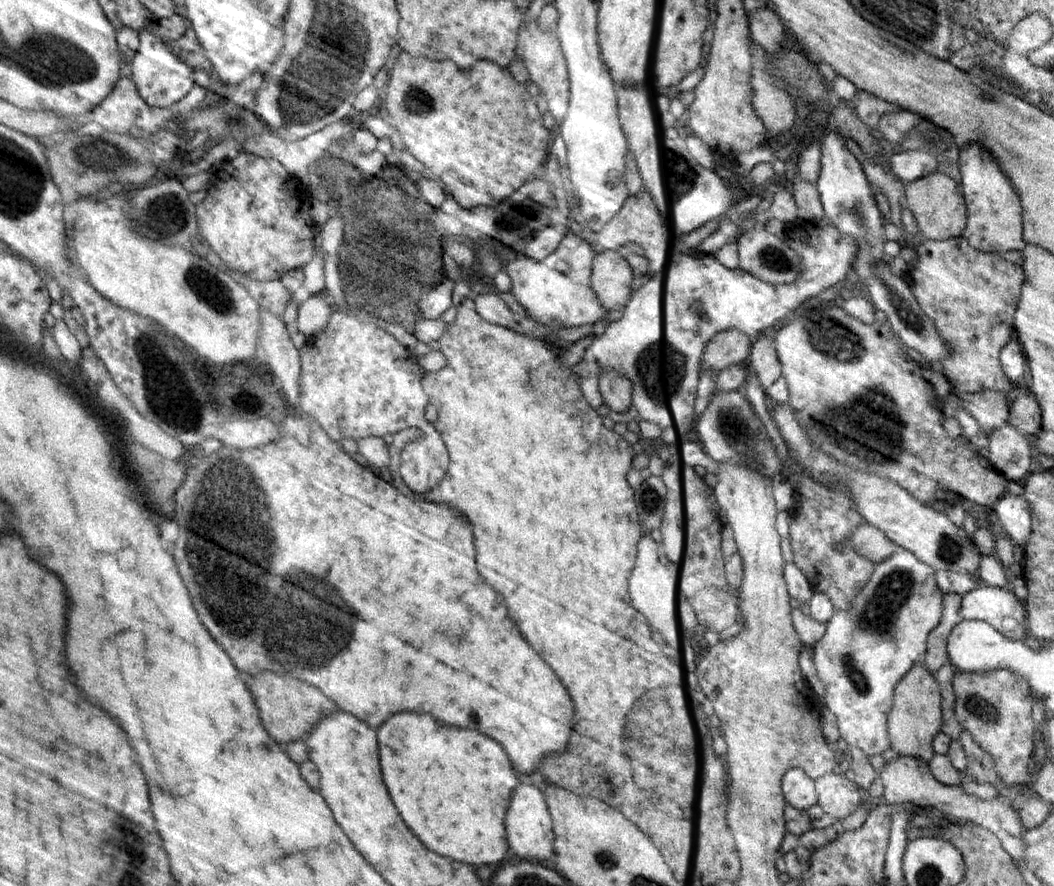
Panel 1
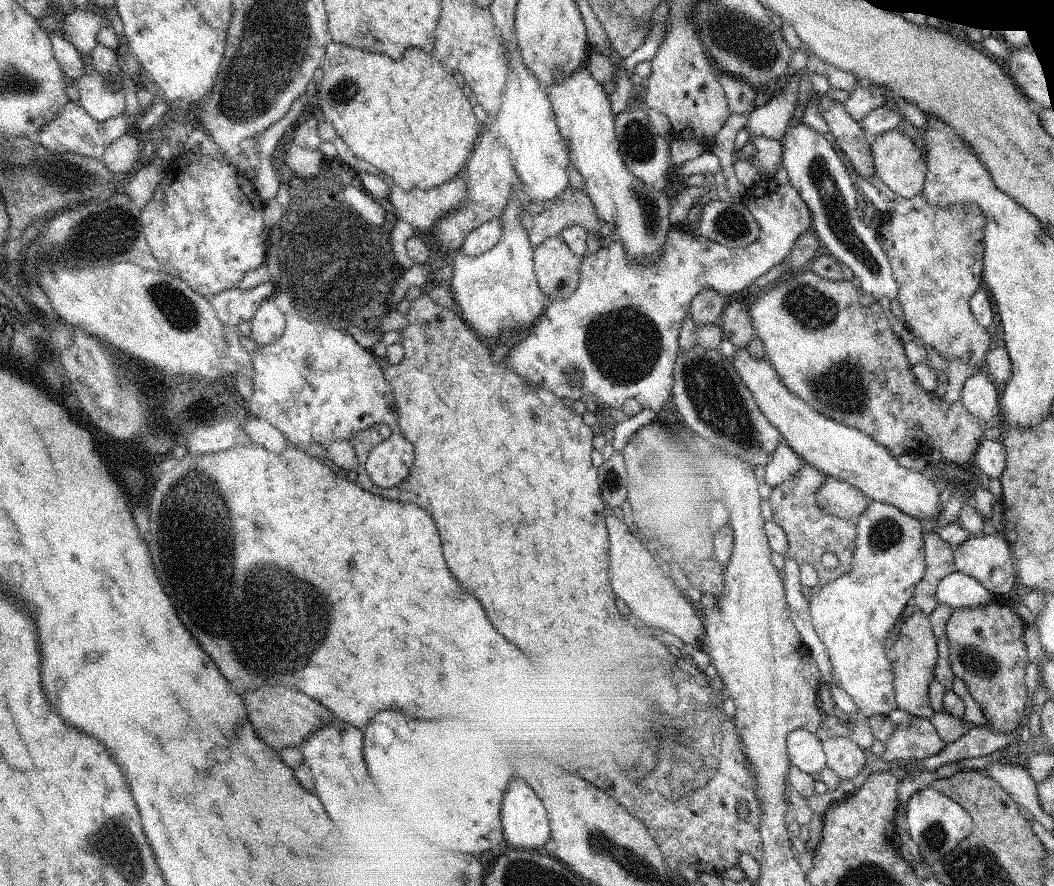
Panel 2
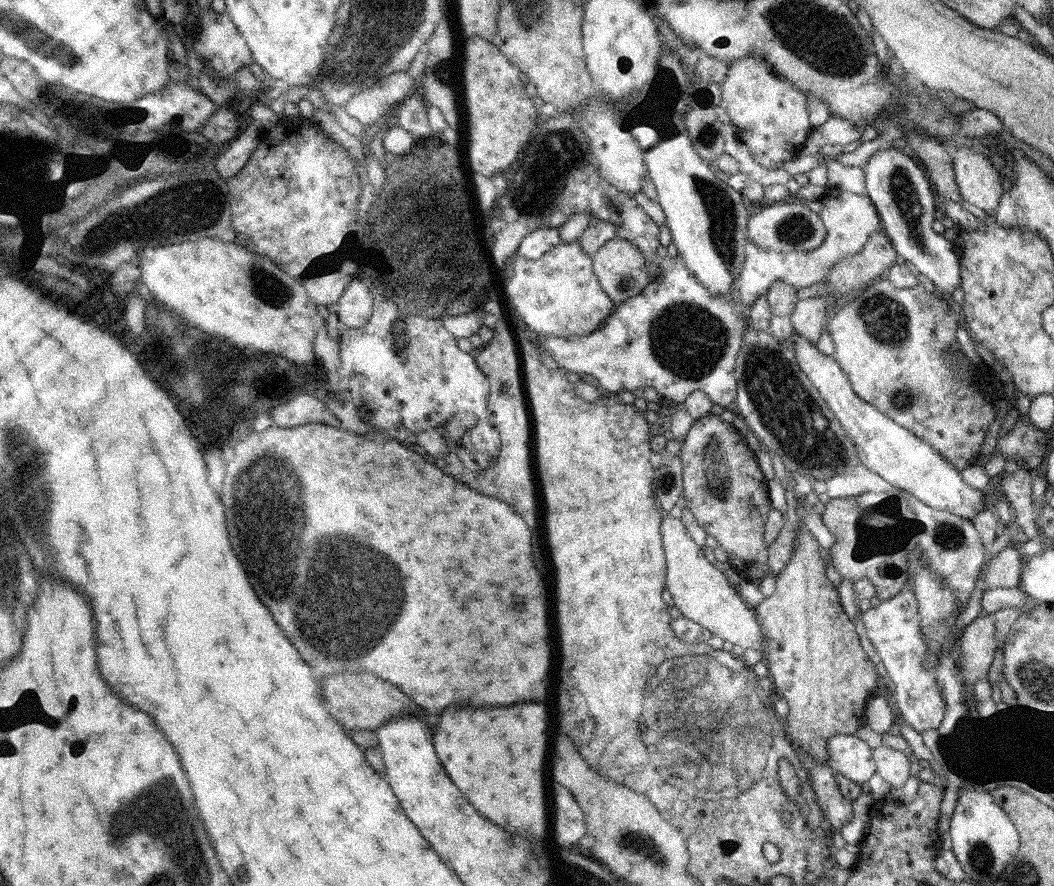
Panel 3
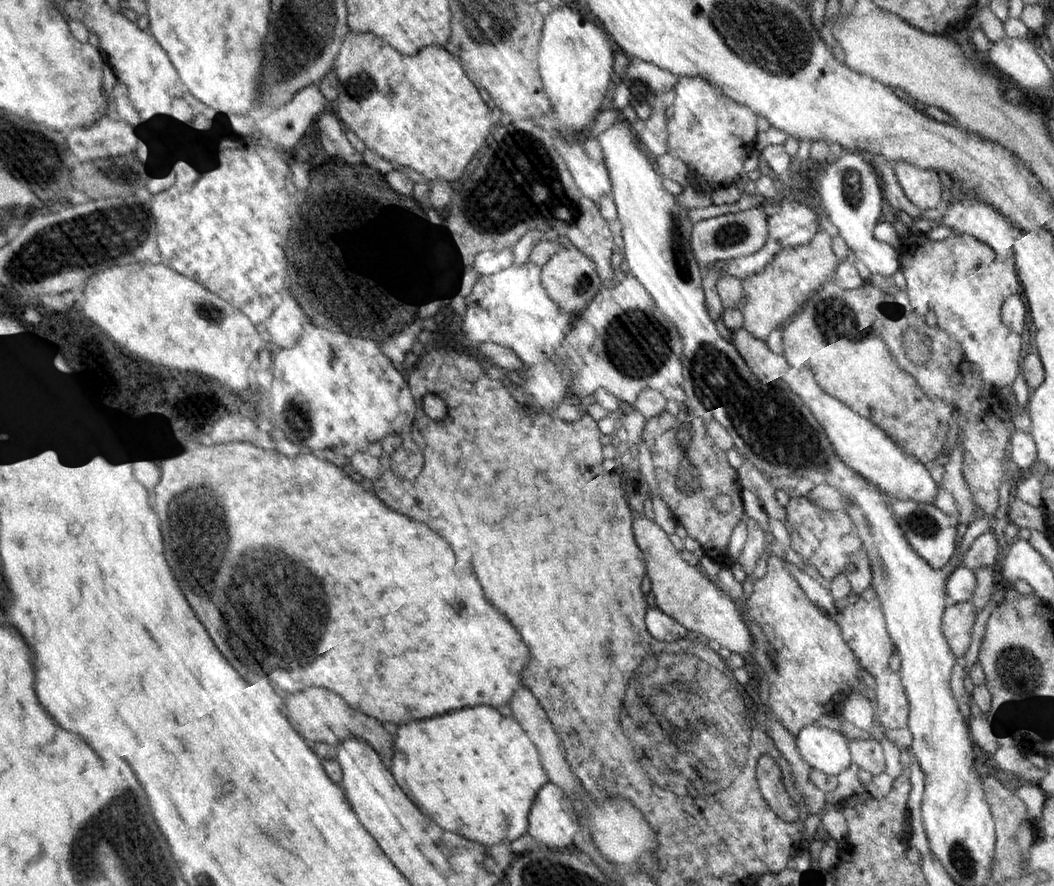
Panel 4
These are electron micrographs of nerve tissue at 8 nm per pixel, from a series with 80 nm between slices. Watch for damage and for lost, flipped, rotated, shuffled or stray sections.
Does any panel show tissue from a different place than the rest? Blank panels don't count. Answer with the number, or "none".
none

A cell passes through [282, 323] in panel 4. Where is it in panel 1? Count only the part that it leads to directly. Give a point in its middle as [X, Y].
[314, 313]

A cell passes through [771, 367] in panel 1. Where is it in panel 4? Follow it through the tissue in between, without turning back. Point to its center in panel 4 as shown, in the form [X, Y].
[773, 295]

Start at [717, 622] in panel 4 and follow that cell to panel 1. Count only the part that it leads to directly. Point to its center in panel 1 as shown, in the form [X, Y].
[661, 593]

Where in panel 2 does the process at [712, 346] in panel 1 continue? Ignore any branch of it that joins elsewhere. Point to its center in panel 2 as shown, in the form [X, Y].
[709, 307]

